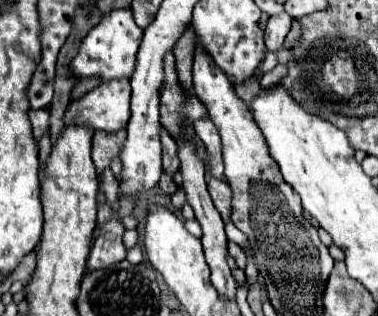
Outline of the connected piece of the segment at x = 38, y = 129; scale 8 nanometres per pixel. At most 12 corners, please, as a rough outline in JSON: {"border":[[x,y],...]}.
{"border":[[30,109],[34,137],[40,139],[48,127],[48,111]]}

